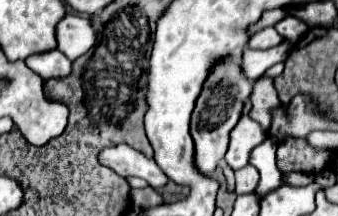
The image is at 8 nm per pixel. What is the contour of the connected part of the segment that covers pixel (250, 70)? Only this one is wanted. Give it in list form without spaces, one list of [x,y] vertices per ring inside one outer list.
[[[283,41],[281,45],[277,45],[275,49],[269,49],[269,51],[257,51],[257,49],[245,49],[243,51],[243,71],[247,73],[247,77],[251,81],[255,81],[257,77],[261,77],[269,67],[273,67],[275,63],[279,61],[285,61],[287,59],[287,53],[291,51],[291,43]]]

